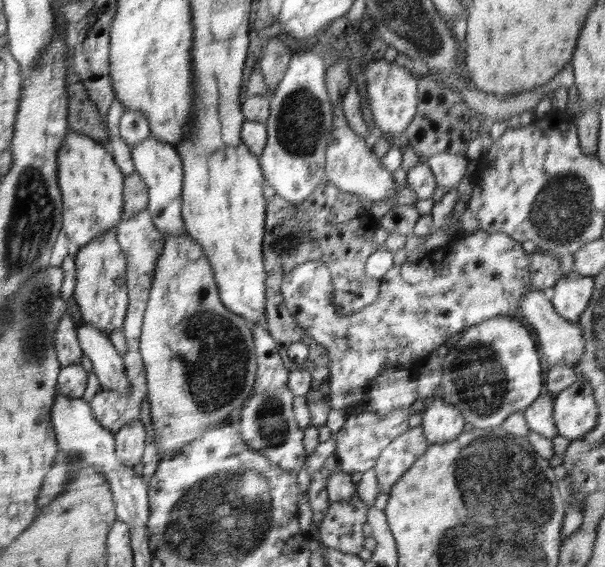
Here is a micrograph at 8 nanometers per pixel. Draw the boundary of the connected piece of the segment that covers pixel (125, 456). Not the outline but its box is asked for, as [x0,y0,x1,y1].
[115,419,146,467]

